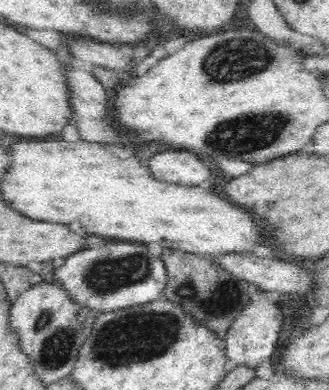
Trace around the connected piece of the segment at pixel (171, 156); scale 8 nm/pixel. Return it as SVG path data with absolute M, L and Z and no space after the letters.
M170 149L152 156L149 161L153 177L181 186L209 184L210 168L192 151Z

